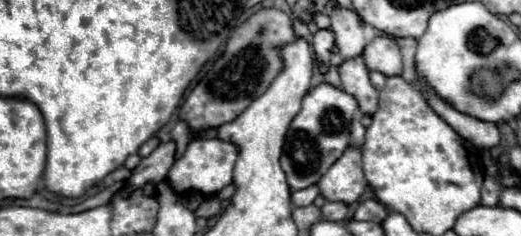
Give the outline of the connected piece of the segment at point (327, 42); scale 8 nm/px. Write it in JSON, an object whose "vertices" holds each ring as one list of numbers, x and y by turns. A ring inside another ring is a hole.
{"vertices":[[318,31,314,35,314,53,316,53,316,63,320,73,328,73,330,69,330,53,334,49,334,33,332,31]]}

